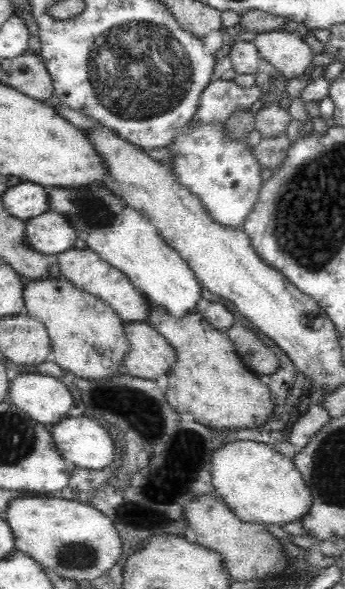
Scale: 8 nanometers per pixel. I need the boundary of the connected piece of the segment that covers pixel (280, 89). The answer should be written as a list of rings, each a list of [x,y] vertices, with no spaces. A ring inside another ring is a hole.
[[[259,59],[258,68],[253,73],[252,85],[260,90],[261,109],[279,104],[286,91],[288,80],[265,59]]]

